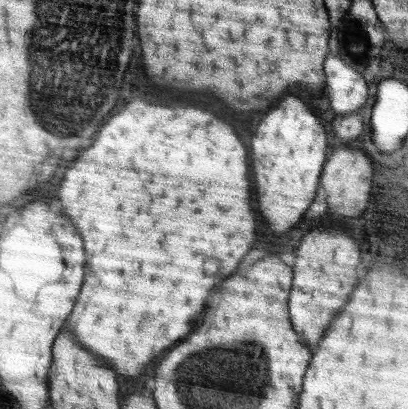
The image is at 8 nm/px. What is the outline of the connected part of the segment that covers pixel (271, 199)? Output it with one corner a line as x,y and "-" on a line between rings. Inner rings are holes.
288,96
288,100
282,100
260,120
250,148
260,218
276,234
288,232
304,216
316,196
318,176
323,171
322,166
327,164
326,152
330,148
326,130
300,98
-
280,192
282,196
278,196

